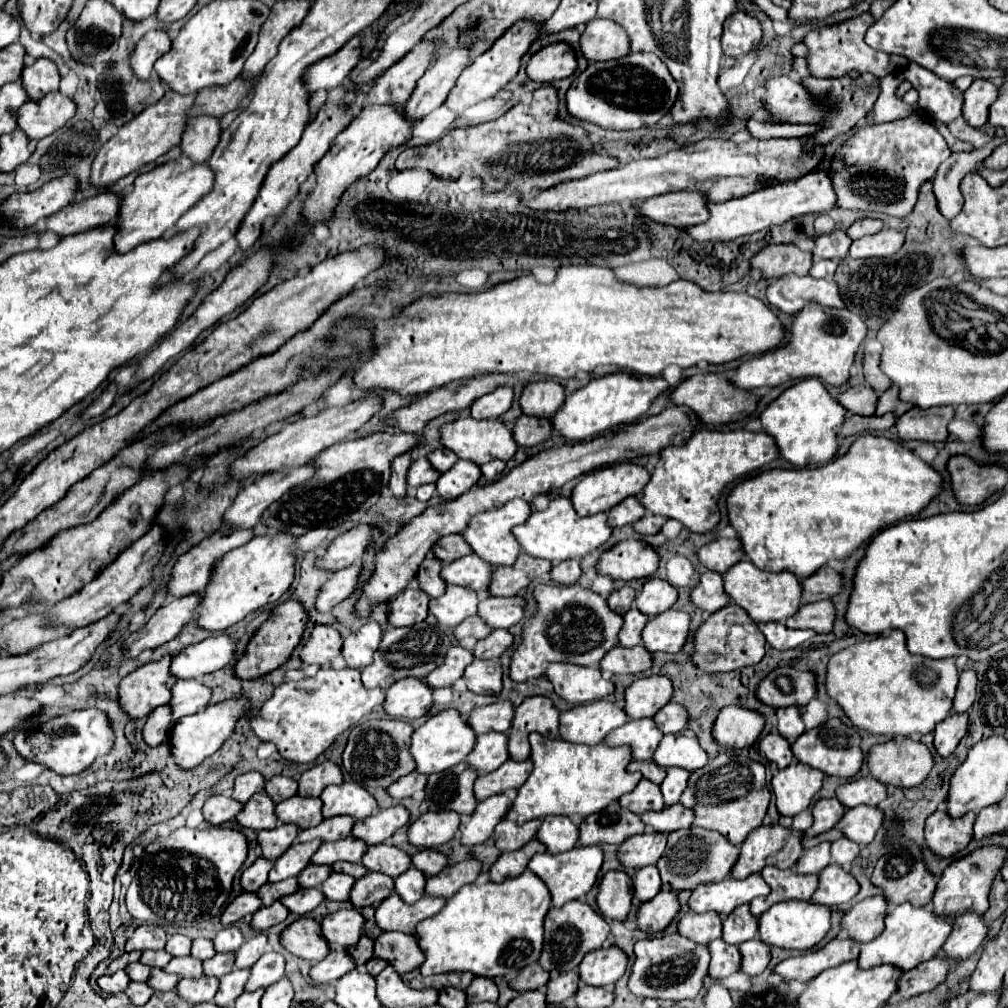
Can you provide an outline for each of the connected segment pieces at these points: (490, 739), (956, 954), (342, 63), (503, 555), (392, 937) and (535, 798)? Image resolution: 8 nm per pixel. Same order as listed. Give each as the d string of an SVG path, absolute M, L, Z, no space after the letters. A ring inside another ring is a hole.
M490 731L478 735L474 751L468 755L468 765L474 767L480 775L498 769L502 763L508 761L508 735Z
M966 911L956 917L956 927L952 935L948 937L948 943L944 943L942 953L964 961L988 939L988 931L990 929L988 929L984 915Z
M356 35L340 51L336 51L336 55L330 55L328 59L314 63L308 69L306 79L308 79L310 91L332 89L344 83L344 79L348 79L350 71L360 63L360 59L362 59L360 35Z
M512 499L512 501L508 501L504 507L500 507L496 511L488 511L488 513L476 515L476 519L470 523L470 527L462 535L464 535L464 539L468 539L468 543L474 549L474 553L478 557L482 557L484 561L492 563L494 567L512 565L512 563L516 563L516 559L520 555L520 549L522 549L520 543L516 541L512 529L514 529L514 525L524 523L530 515L532 515L530 503L526 503L524 499Z
M398 931L382 933L376 939L374 955L380 959L388 959L390 965L394 965L400 975L420 967L424 961L424 953L420 951L416 937Z
M534 731L530 733L530 747L534 771L530 773L528 781L518 789L518 797L514 799L512 809L518 813L516 823L526 823L546 815L568 815L574 819L592 815L632 791L642 779L640 773L630 773L626 769L626 765L632 761L632 749L628 745L580 745L568 743L560 737L548 739ZM576 811L584 813L576 815Z

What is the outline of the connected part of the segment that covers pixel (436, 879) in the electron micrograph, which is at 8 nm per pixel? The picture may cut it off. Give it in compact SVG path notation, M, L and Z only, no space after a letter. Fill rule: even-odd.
M466 859L456 865L448 865L440 875L428 877L426 893L434 897L452 897L456 895L466 883L474 883L482 871L482 863L478 859Z

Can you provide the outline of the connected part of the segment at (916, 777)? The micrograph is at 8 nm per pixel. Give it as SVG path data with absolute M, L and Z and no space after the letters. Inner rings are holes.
M912 737L890 739L882 745L874 745L868 753L870 773L894 787L920 785L934 767L934 755L930 749Z

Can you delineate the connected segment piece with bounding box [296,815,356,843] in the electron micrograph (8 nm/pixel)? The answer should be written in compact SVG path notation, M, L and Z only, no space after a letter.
M340 815L340 817L330 817L324 819L318 827L310 827L310 829L302 829L296 841L312 841L312 839L322 839L322 841L338 841L344 839L352 833L354 827L354 819L348 815Z

